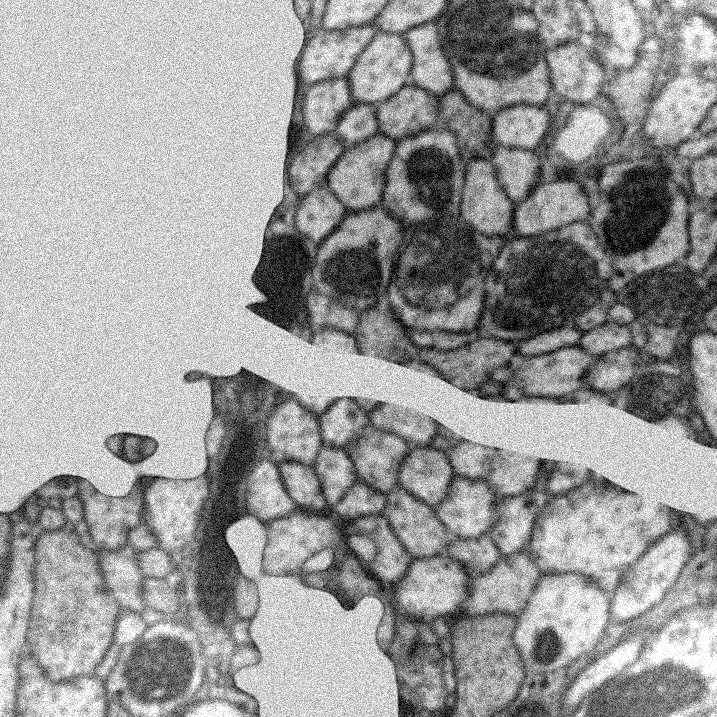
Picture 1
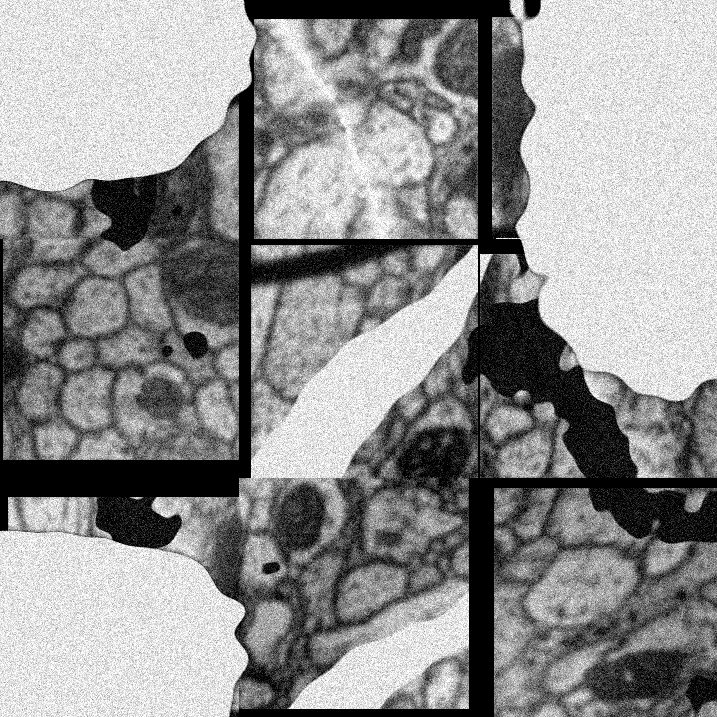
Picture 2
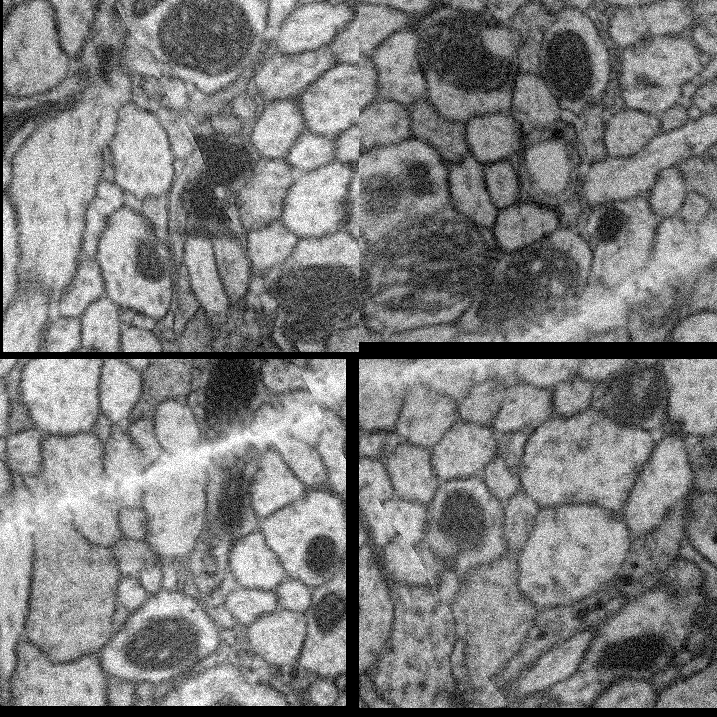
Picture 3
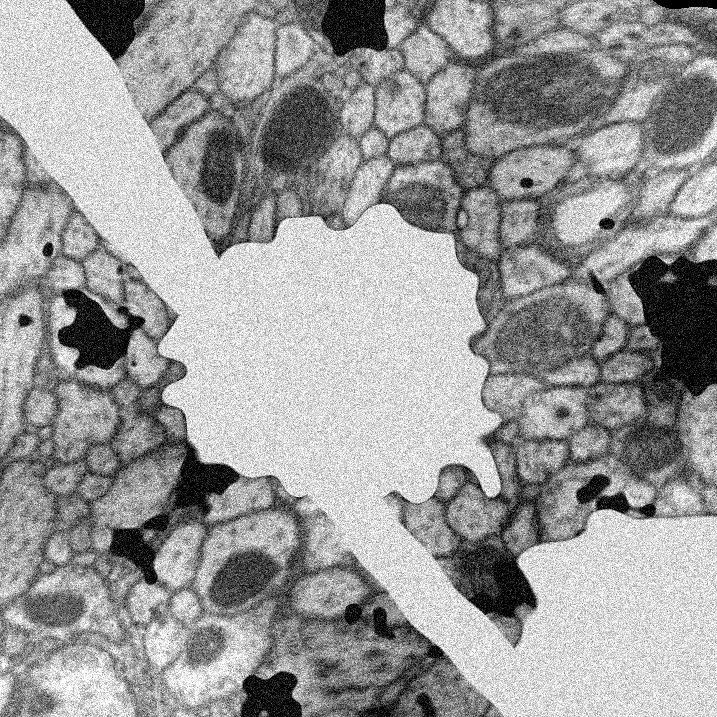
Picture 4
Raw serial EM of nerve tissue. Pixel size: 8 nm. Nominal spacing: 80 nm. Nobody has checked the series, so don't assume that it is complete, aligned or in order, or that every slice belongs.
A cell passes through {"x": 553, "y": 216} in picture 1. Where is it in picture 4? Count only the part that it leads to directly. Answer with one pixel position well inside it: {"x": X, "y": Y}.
{"x": 526, "y": 269}

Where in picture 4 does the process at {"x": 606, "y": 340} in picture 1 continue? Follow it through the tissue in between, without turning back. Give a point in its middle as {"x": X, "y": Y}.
{"x": 629, "y": 366}

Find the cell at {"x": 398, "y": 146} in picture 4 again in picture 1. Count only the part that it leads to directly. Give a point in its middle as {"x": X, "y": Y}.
{"x": 409, "y": 110}

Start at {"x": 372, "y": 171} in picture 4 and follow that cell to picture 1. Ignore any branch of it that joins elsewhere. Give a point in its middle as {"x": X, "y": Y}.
{"x": 359, "y": 178}

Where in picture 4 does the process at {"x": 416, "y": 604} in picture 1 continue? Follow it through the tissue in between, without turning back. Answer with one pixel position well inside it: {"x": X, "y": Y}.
{"x": 329, "y": 593}

